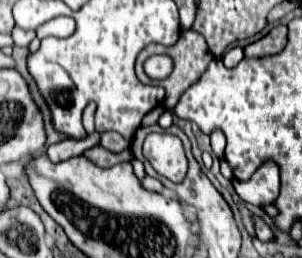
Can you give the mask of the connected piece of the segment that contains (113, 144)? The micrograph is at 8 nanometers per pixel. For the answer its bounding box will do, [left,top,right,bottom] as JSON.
[101,131,129,153]

